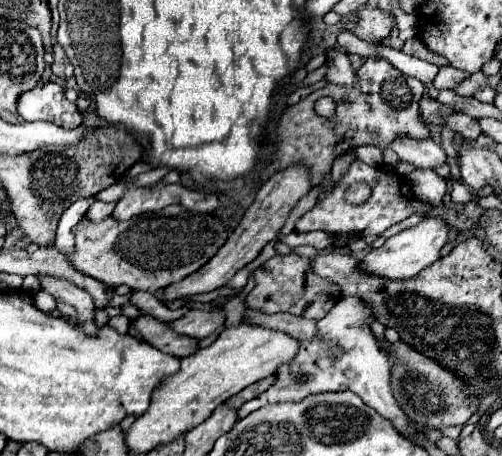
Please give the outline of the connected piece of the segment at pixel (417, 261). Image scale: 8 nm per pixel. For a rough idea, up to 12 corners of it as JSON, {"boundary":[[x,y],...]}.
{"boundary":[[427,216],[363,258],[385,278],[411,278],[441,258],[453,226]]}

